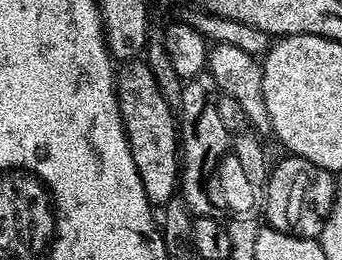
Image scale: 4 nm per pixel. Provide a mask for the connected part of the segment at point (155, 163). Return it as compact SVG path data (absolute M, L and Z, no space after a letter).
M139 58L122 65L117 76L117 95L133 162L137 162L137 174L141 174L141 186L145 186L151 205L164 206L176 199L181 184L181 149L176 113L161 94L149 65Z

